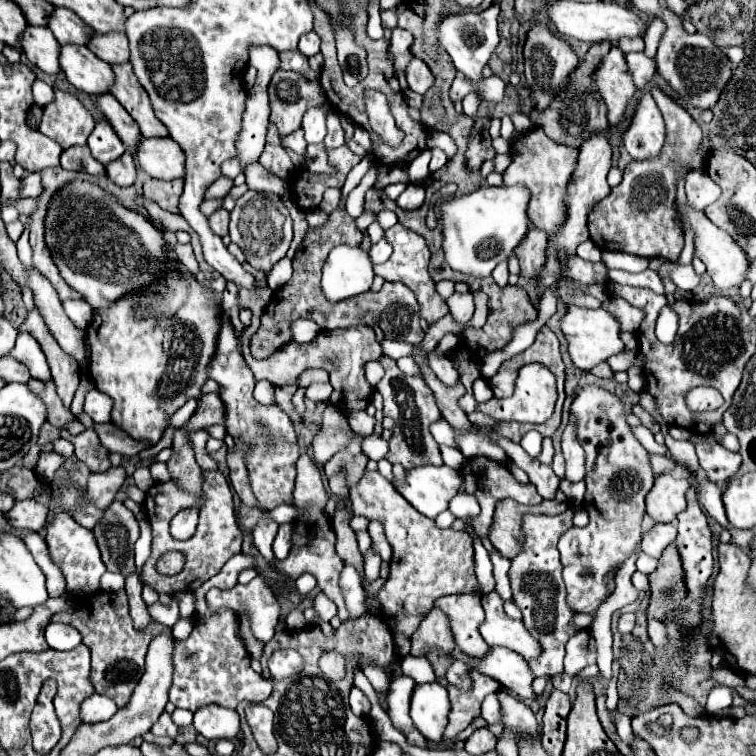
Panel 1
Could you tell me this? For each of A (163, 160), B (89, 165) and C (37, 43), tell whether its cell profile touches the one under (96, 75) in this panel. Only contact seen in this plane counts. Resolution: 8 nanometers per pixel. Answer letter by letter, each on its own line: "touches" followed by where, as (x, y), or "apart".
A: apart
B: apart
C: touches (59, 59)

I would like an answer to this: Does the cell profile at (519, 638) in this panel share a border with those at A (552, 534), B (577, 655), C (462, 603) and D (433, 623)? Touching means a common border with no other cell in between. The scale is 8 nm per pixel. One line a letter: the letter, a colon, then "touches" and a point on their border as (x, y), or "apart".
A: touches (536, 640)
B: apart
C: touches (483, 622)
D: apart

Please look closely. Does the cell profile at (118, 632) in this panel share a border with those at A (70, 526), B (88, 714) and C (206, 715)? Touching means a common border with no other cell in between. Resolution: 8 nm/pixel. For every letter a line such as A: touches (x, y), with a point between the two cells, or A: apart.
A: touches (90, 593)
B: touches (109, 698)
C: apart

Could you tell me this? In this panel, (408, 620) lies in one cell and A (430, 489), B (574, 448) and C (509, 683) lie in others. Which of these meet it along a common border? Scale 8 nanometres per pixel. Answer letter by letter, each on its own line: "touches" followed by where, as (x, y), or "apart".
A: touches (410, 503)
B: apart
C: apart

